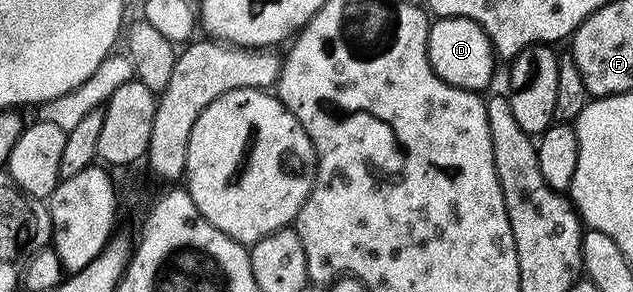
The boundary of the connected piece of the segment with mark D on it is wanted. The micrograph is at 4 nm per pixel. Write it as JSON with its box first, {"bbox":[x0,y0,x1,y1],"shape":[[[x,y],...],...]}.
{"bbox":[428,17,495,91],"shape":[[[441,17],[429,24],[428,62],[447,85],[456,89],[484,91],[492,81],[495,59],[492,40],[484,34],[484,28],[478,23],[465,17]]]}

